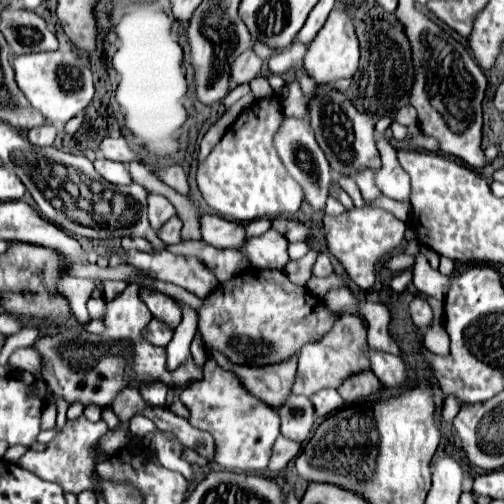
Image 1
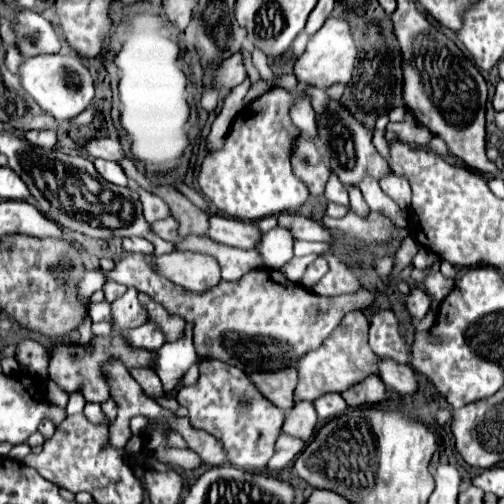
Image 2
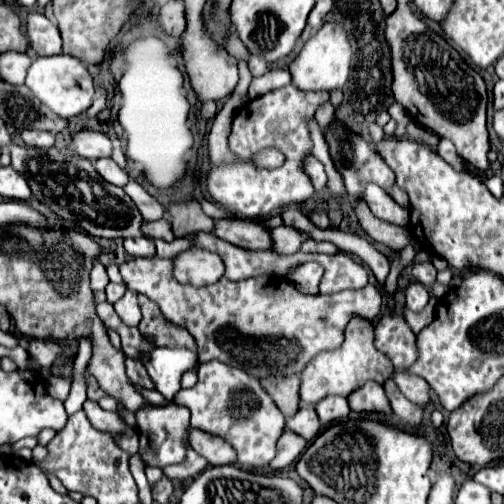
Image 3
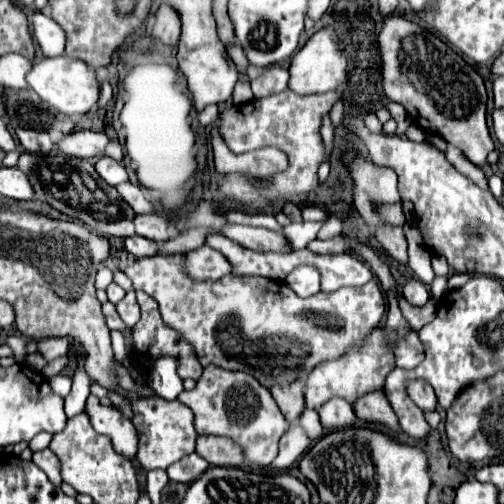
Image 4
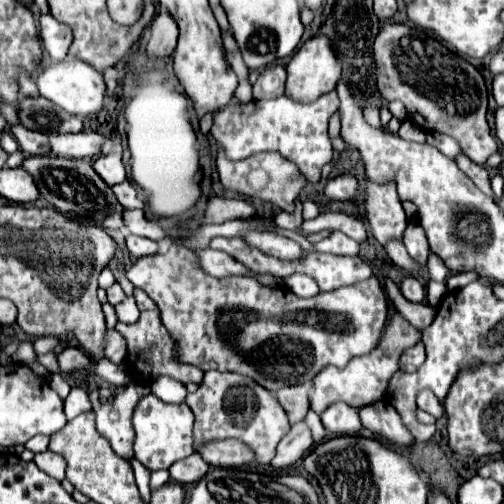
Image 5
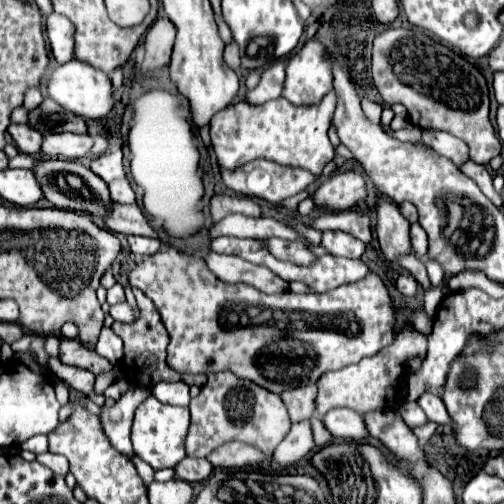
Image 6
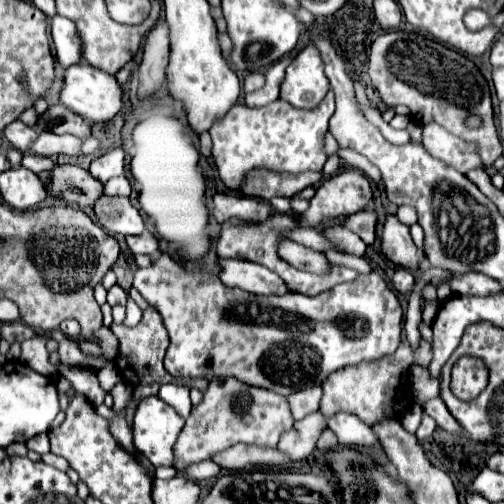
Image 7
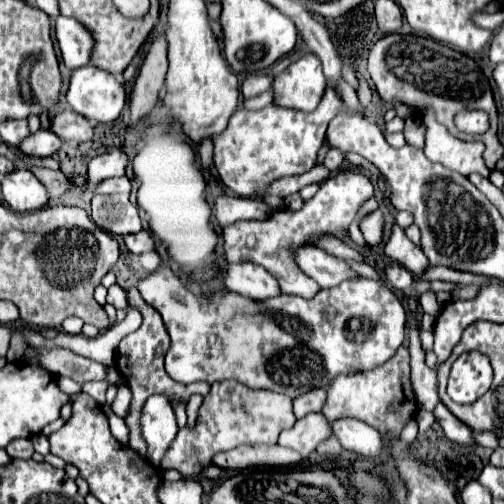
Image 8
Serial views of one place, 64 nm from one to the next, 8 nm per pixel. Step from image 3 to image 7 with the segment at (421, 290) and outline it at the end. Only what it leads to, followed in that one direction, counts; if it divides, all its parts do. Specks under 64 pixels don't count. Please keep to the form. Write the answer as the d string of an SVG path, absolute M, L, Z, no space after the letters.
M400 268L400 270L394 274L392 284L394 284L394 288L396 288L400 294L408 296L408 294L412 292L412 288L414 288L414 284L416 284L416 282L414 282L414 276L412 276L412 272L410 272L410 270Z

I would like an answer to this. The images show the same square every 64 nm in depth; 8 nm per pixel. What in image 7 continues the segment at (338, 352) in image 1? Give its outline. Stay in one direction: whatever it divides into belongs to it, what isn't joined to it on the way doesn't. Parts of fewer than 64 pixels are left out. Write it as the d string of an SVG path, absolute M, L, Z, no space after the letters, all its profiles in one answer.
M404 338L392 356L384 356L374 362L360 362L356 366L348 366L332 372L322 382L320 412L326 418L336 412L352 412L360 416L366 424L374 424L382 418L400 418L400 412L396 412L400 406L392 406L392 404L396 404L396 400L402 398L404 388L408 386L408 368L414 360L418 360L418 354L416 350L412 354L412 346Z

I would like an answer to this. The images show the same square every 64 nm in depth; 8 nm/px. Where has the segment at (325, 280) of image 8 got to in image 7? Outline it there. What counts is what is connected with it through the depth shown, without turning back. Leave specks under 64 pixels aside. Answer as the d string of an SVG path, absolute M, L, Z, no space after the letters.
M282 240L278 244L278 256L282 260L290 262L292 266L296 266L300 270L308 270L308 272L322 272L324 268L328 268L328 260L322 252L310 250L292 240Z

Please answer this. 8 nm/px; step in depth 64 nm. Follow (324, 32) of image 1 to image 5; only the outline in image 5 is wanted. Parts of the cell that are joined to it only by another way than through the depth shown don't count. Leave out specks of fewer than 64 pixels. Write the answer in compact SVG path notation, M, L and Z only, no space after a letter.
M316 34L306 40L300 50L292 56L286 66L288 80L286 80L286 94L296 102L312 102L326 92L332 92L342 78L342 62L338 60L332 42L326 34Z

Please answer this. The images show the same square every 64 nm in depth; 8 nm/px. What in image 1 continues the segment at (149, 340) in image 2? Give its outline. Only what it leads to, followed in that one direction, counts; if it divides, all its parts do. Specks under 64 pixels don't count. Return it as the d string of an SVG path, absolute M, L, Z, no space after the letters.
M152 320L148 324L148 328L144 330L144 336L154 344L154 346L166 346L170 340L172 340L172 334L174 334L174 328L162 324L160 320Z

